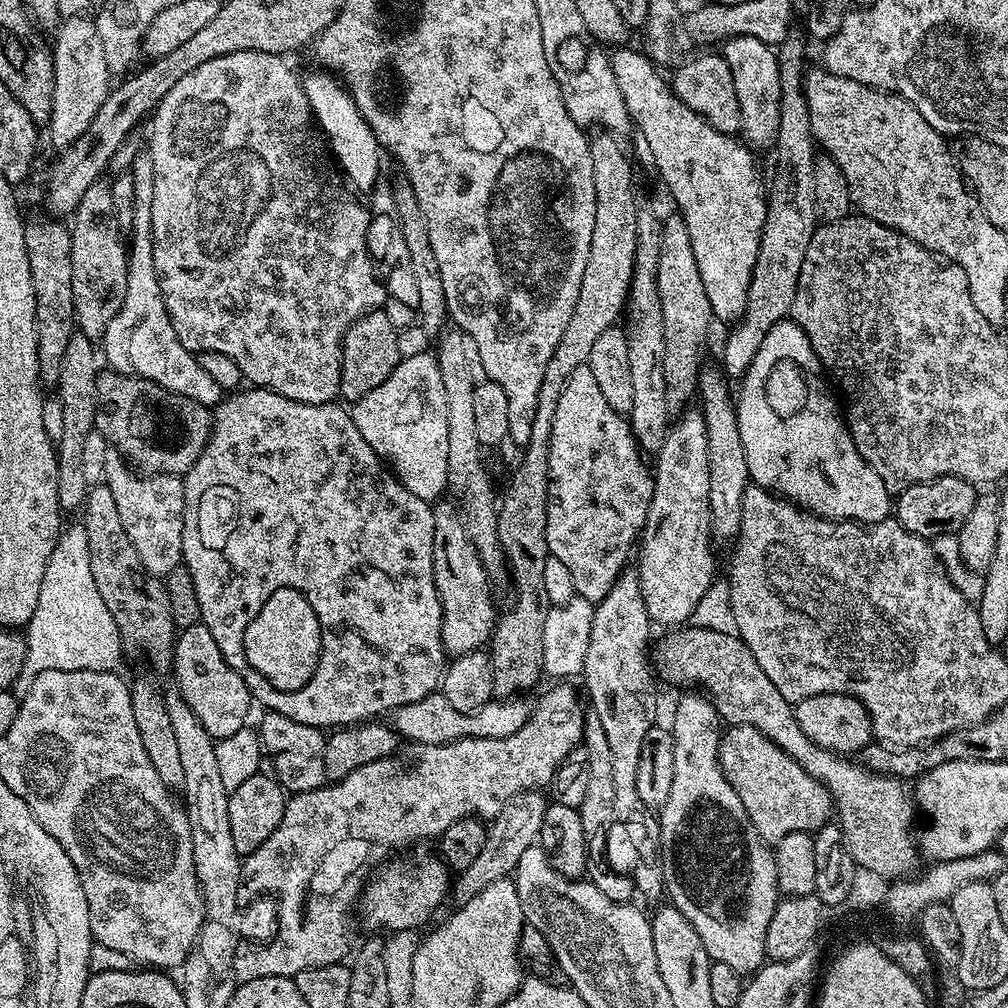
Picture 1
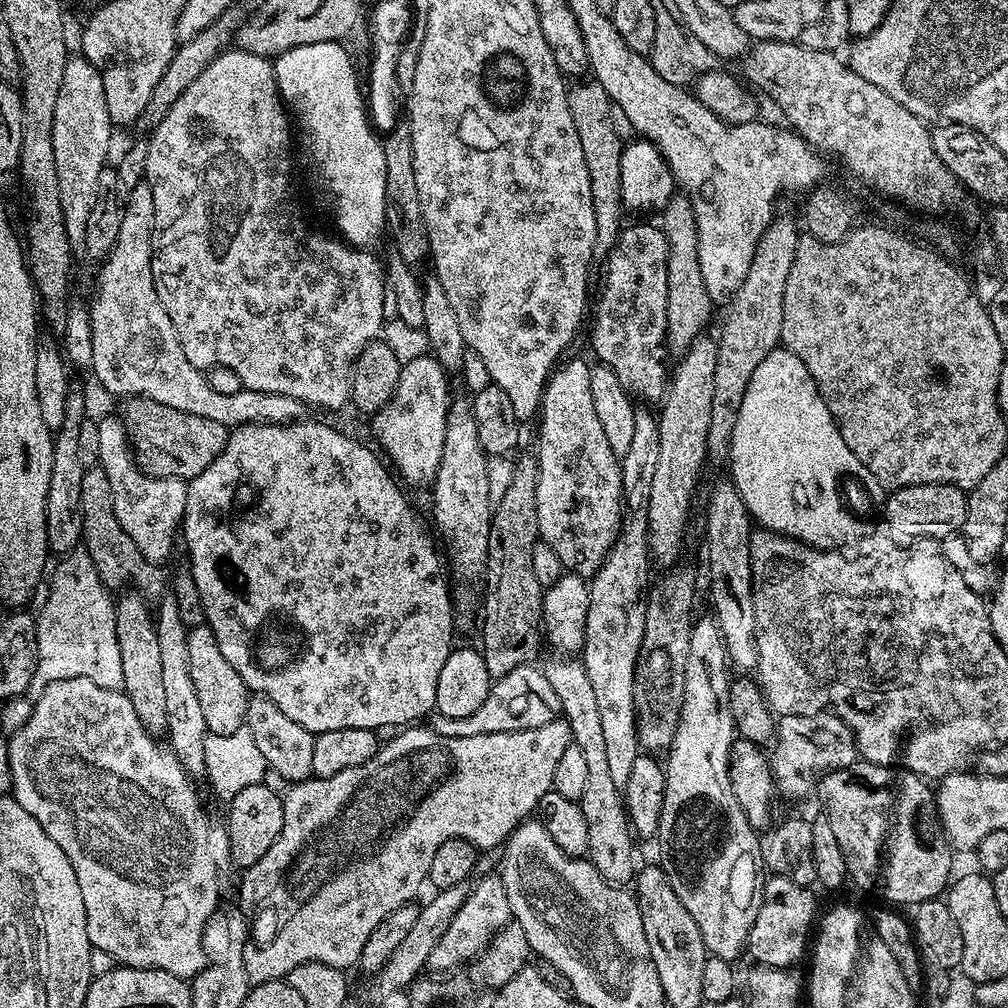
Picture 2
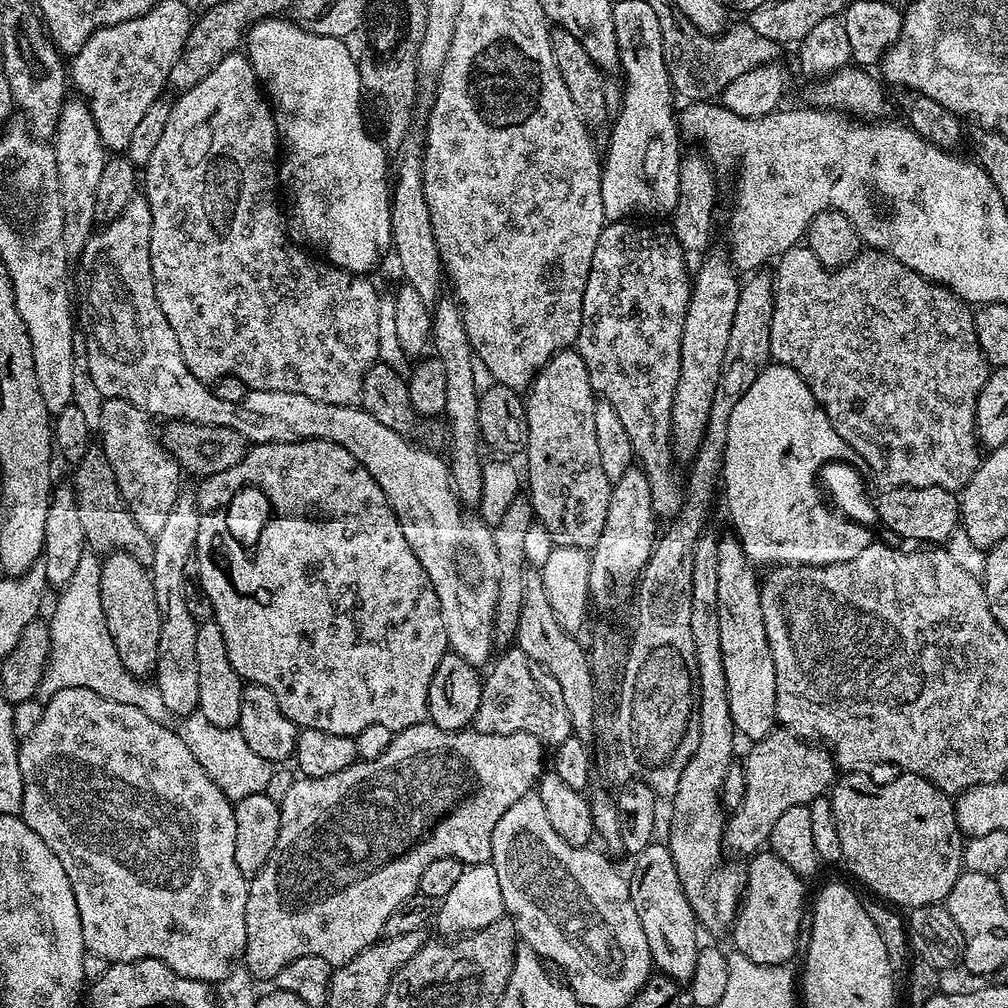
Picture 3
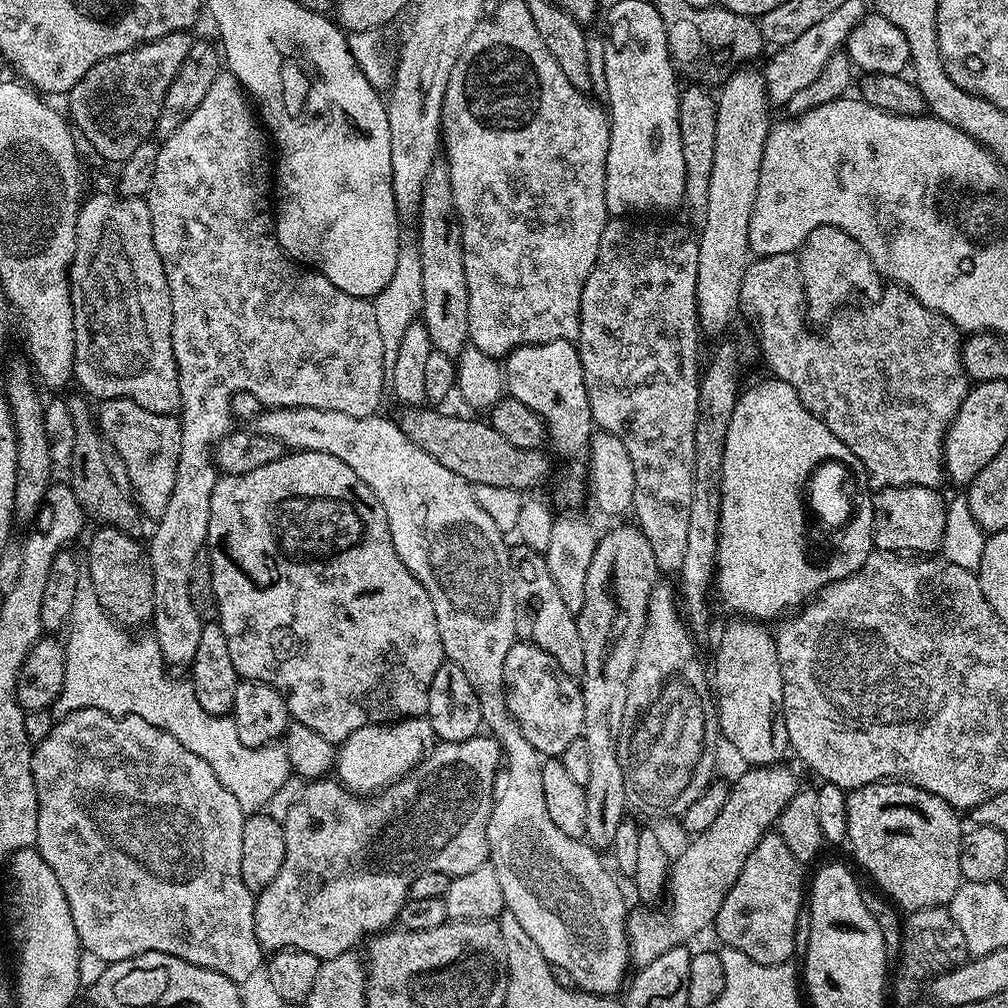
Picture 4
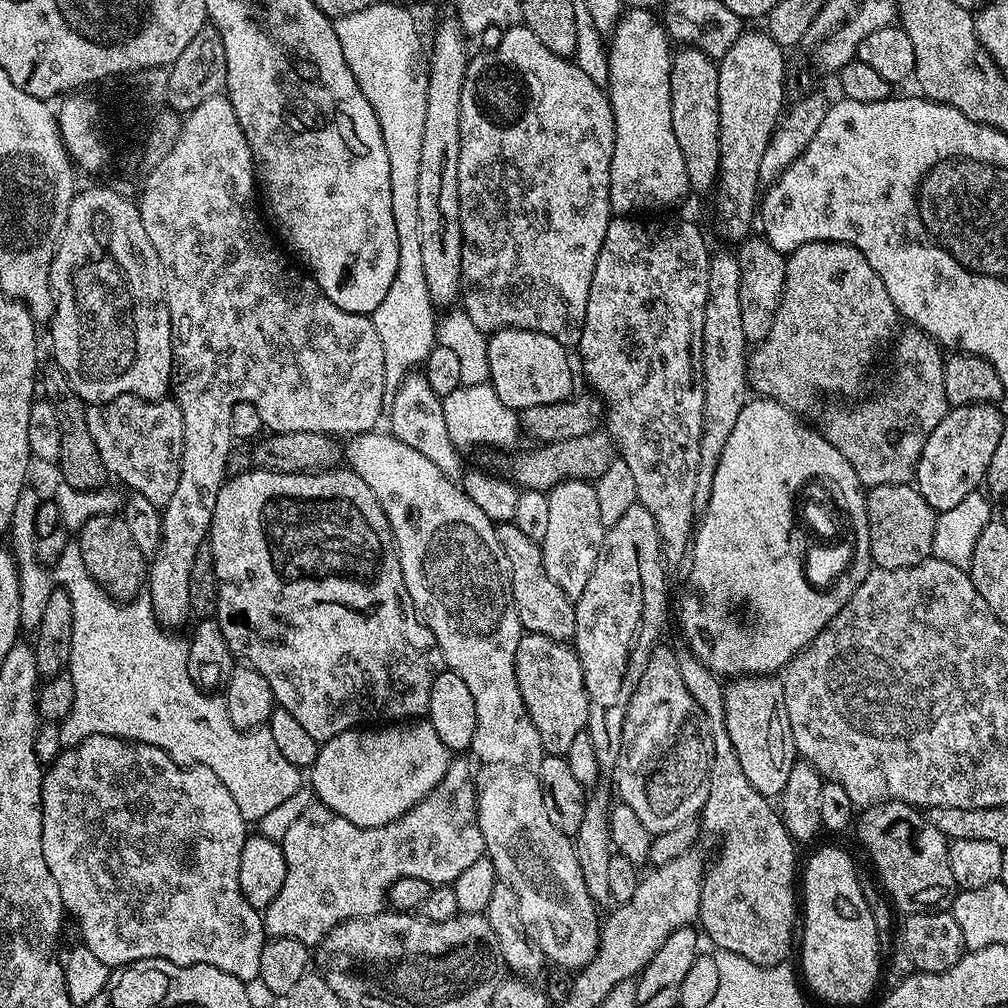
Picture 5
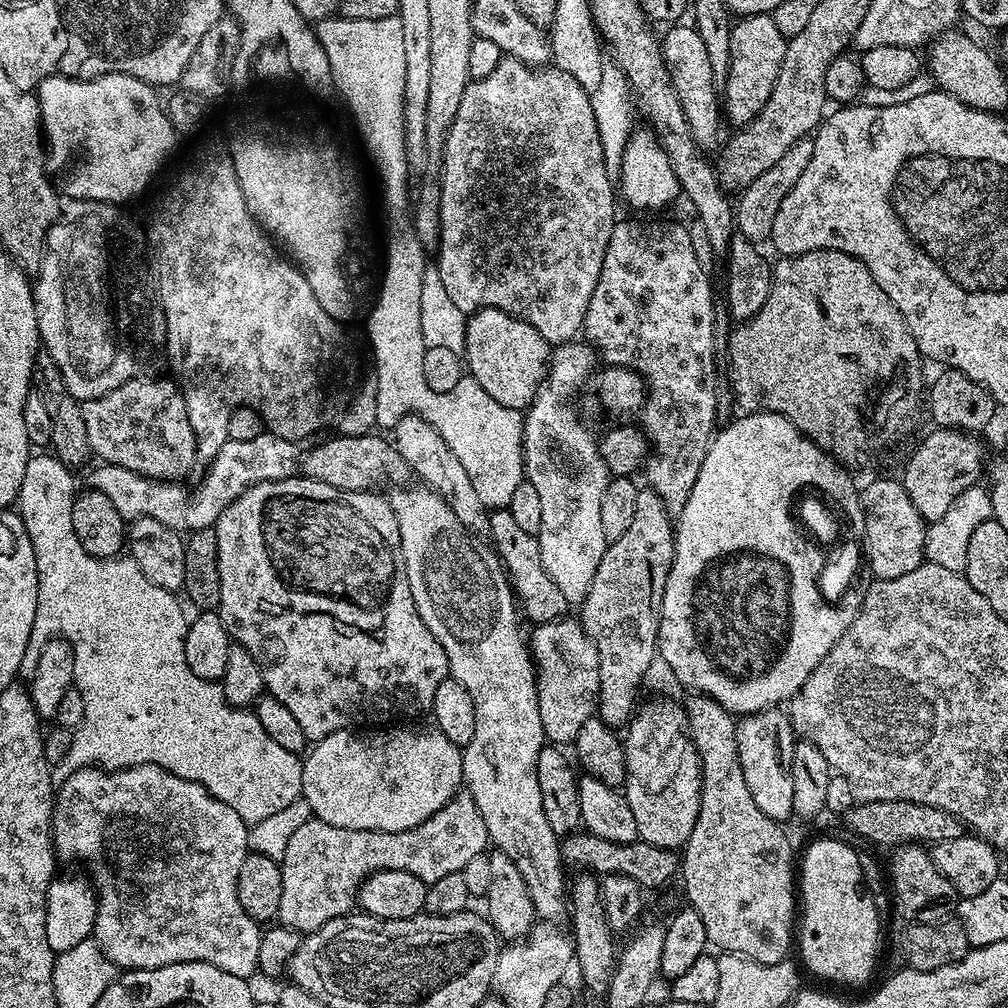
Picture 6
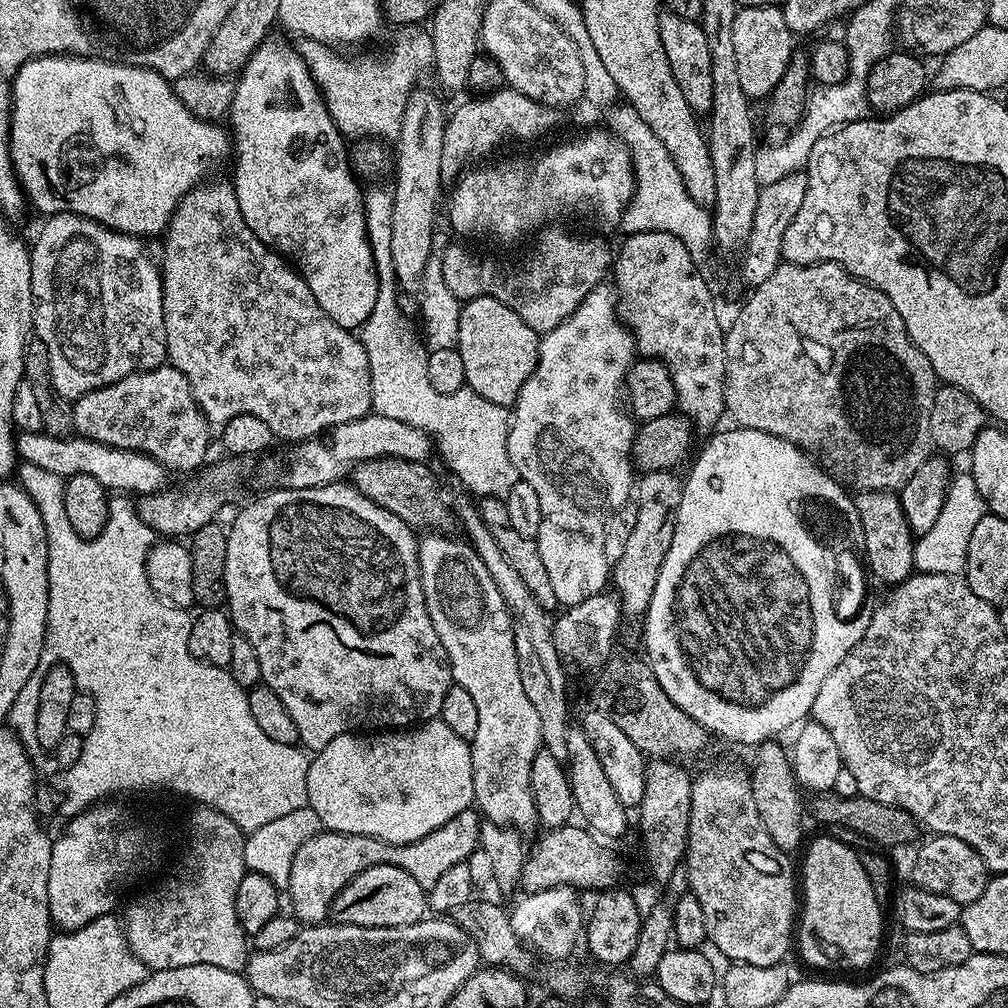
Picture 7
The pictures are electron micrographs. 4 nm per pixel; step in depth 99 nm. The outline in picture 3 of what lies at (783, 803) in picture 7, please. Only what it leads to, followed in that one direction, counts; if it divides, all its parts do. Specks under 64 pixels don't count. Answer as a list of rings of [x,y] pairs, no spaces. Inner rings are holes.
[[[721,535],[718,542],[718,586],[716,587],[718,627],[722,637],[722,670],[726,670],[726,698],[730,702],[732,727],[739,735],[741,732],[742,735],[749,736],[749,741],[755,742],[770,735],[778,724],[774,658],[770,658],[770,646],[766,642],[766,622],[762,622],[762,598],[757,569],[749,560],[746,550],[742,550],[735,535],[727,535]]]

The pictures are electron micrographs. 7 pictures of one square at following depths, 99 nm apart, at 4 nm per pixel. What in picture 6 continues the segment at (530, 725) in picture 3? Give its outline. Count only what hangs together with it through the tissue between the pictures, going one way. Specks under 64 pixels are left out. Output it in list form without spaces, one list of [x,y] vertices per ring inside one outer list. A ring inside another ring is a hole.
[[[565,618],[562,620],[551,620],[545,624],[535,625],[532,636],[530,634],[530,651],[532,654],[532,662],[536,670],[536,697],[538,698],[538,710],[542,714],[542,730],[544,731],[545,741],[551,742],[556,746],[571,745],[578,738],[578,730],[582,730],[582,726],[590,719],[597,715],[598,701],[600,699],[600,675],[598,674],[598,650],[596,649],[596,641],[592,640],[586,634],[584,625],[576,618]]]

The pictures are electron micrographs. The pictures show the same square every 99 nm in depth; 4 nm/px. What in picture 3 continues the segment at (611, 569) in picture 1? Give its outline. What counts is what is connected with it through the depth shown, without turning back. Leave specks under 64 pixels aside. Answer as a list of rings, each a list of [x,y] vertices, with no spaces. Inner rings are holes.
[[[561,350],[551,356],[536,373],[526,392],[526,422],[528,423],[528,476],[526,472],[526,496],[532,501],[532,515],[552,535],[553,545],[562,548],[590,550],[606,526],[606,510],[610,506],[613,481],[602,470],[598,454],[598,439],[594,430],[594,410],[598,397],[590,386],[590,374],[586,374],[586,362],[575,350]]]

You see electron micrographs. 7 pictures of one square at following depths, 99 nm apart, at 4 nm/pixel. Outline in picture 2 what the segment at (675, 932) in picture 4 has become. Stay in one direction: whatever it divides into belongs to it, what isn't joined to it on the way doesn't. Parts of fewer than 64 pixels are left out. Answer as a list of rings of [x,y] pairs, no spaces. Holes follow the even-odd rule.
[[[827,710],[815,712],[813,716],[790,714],[779,717],[771,748],[770,763],[779,795],[789,796],[792,800],[800,800],[807,792],[811,793],[821,774],[837,772],[858,759],[856,739],[850,726],[846,726],[844,719],[835,712]]]

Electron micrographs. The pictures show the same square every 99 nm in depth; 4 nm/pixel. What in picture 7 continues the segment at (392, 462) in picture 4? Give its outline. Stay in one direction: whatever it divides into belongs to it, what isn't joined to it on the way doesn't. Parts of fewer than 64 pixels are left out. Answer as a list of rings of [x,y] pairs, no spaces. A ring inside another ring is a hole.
[[[424,534],[419,537],[416,549],[426,610],[448,655],[453,681],[470,693],[478,705],[478,734],[474,734],[470,742],[476,795],[474,804],[485,821],[507,824],[521,834],[528,834],[538,824],[534,794],[530,790],[530,766],[534,766],[534,754],[542,751],[542,726],[538,726],[538,714],[530,698],[526,698],[526,690],[522,690],[518,654],[514,654],[512,619],[506,610],[506,602],[502,602],[502,594],[498,594],[498,586],[494,586],[490,570],[486,570],[482,558],[478,558],[471,544],[454,537],[452,534]]]

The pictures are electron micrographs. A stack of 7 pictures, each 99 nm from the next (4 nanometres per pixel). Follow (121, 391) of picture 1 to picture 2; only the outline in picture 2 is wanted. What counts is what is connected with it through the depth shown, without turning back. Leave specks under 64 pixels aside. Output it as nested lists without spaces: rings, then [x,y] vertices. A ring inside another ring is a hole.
[[[130,396],[123,401],[118,409],[118,415],[126,426],[128,443],[132,446],[132,455],[136,457],[136,464],[147,476],[169,476],[175,480],[185,482],[193,480],[222,450],[228,441],[229,425],[214,422],[210,418],[200,418],[198,414],[190,414],[182,410],[174,410],[162,402],[147,400],[145,396]]]

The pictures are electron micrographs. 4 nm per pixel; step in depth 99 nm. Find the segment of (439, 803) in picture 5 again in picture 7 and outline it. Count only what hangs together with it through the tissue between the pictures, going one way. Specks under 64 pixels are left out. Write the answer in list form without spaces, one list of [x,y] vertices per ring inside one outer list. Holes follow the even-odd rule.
[[[475,807],[462,810],[446,826],[426,834],[426,838],[418,838],[418,842],[409,844],[391,844],[378,838],[366,838],[362,834],[342,834],[322,830],[314,838],[302,842],[298,854],[294,854],[294,863],[290,866],[290,882],[286,896],[292,899],[291,911],[297,920],[311,926],[329,919],[334,898],[362,870],[370,870],[370,866],[389,864],[398,866],[410,874],[410,878],[418,881],[418,886],[427,889],[438,882],[438,877],[449,866],[465,863],[468,855],[480,843],[480,825],[482,817]]]

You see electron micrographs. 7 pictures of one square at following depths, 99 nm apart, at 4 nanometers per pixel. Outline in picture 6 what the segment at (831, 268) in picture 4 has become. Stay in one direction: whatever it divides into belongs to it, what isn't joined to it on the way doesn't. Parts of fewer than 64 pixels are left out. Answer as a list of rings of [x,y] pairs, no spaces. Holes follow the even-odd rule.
[[[815,248],[806,254],[786,256],[777,259],[777,264],[772,268],[772,285],[766,302],[762,302],[762,310],[754,314],[750,320],[735,325],[732,337],[728,340],[728,368],[732,371],[732,392],[741,404],[745,413],[749,412],[777,412],[782,414],[806,438],[814,441],[823,452],[831,454],[845,466],[852,464],[868,464],[883,448],[888,448],[899,436],[904,436],[912,428],[912,419],[916,411],[921,411],[922,401],[926,396],[926,380],[924,384],[924,364],[922,348],[908,321],[886,298],[886,290],[874,282],[874,274],[866,270],[866,266],[858,258],[833,248]]]

